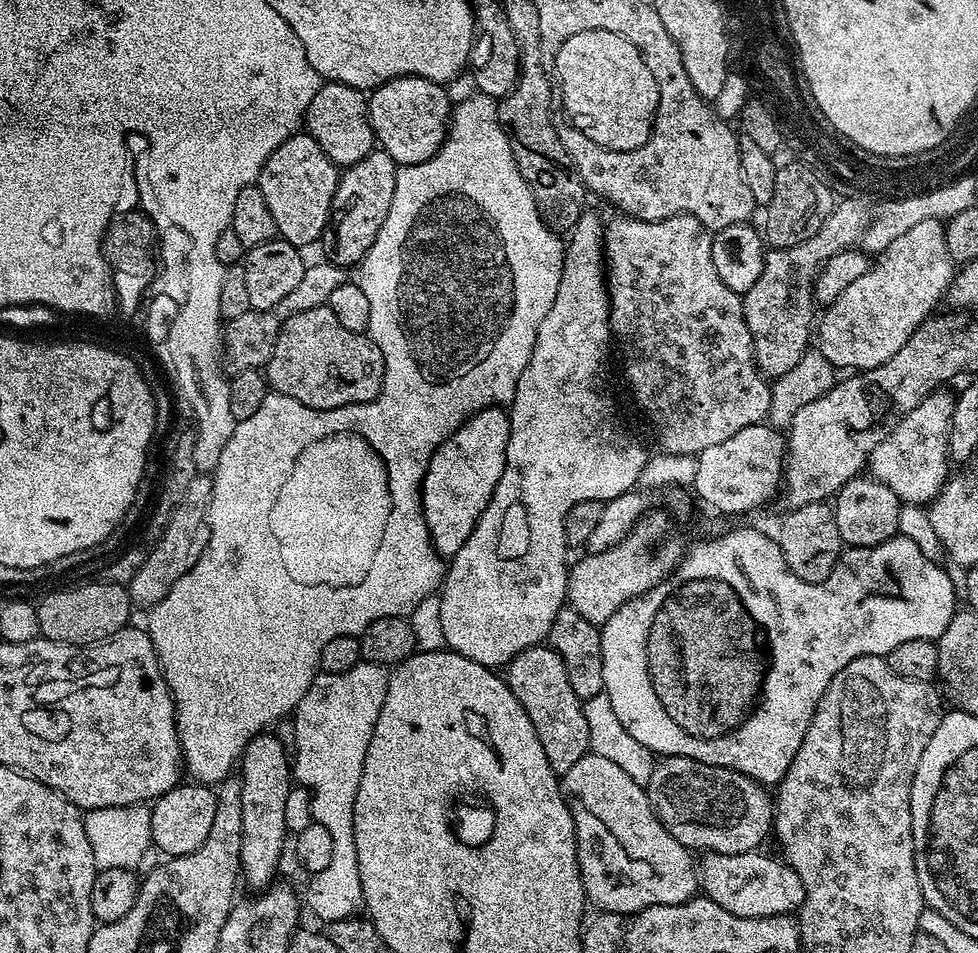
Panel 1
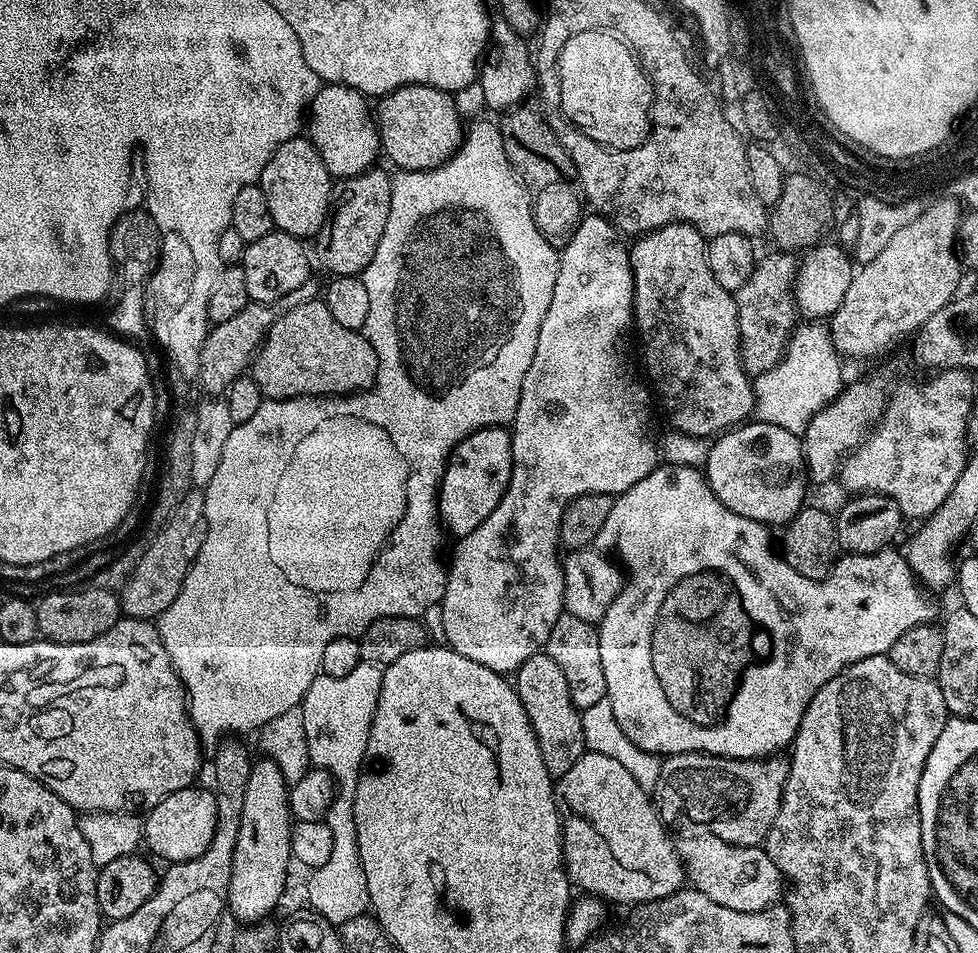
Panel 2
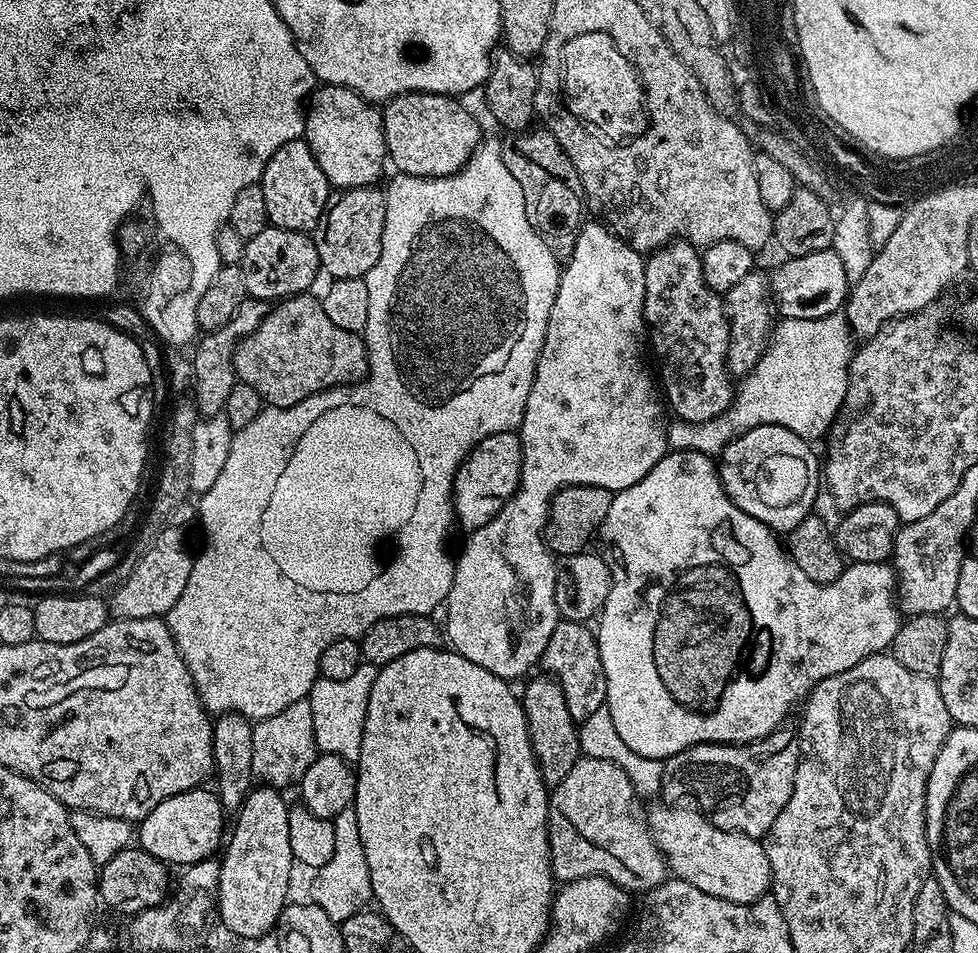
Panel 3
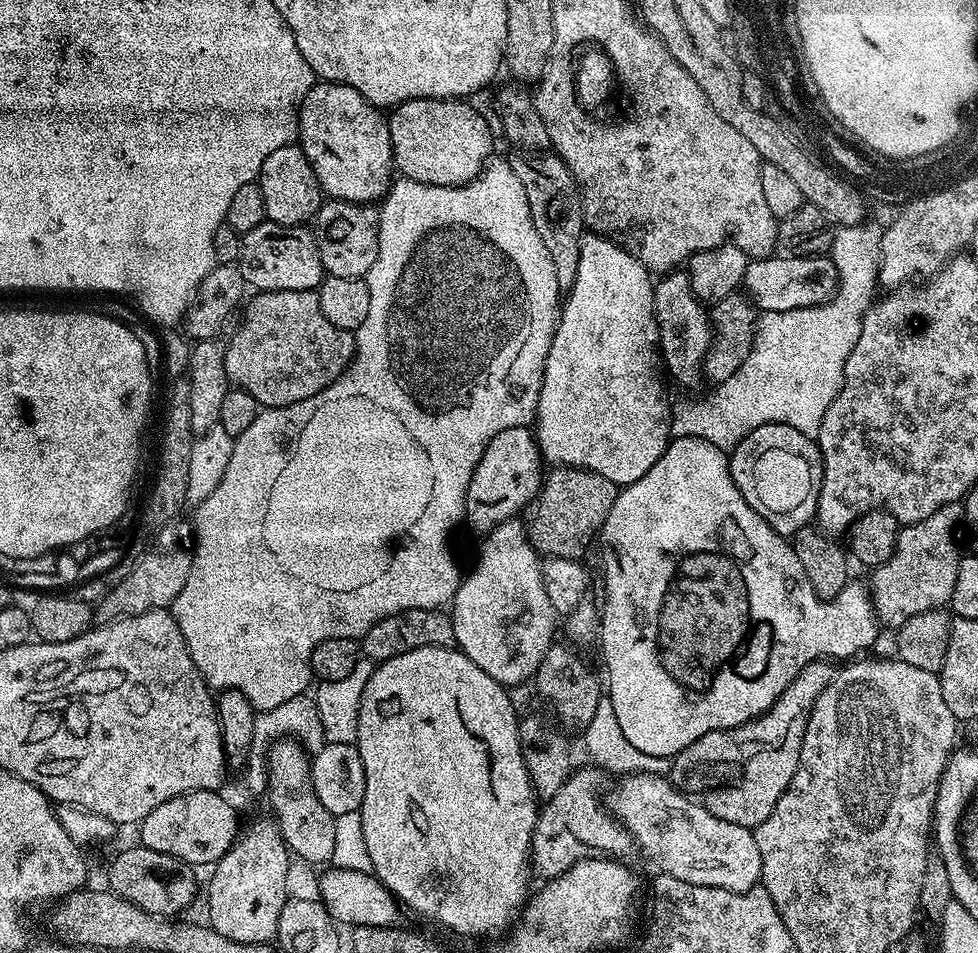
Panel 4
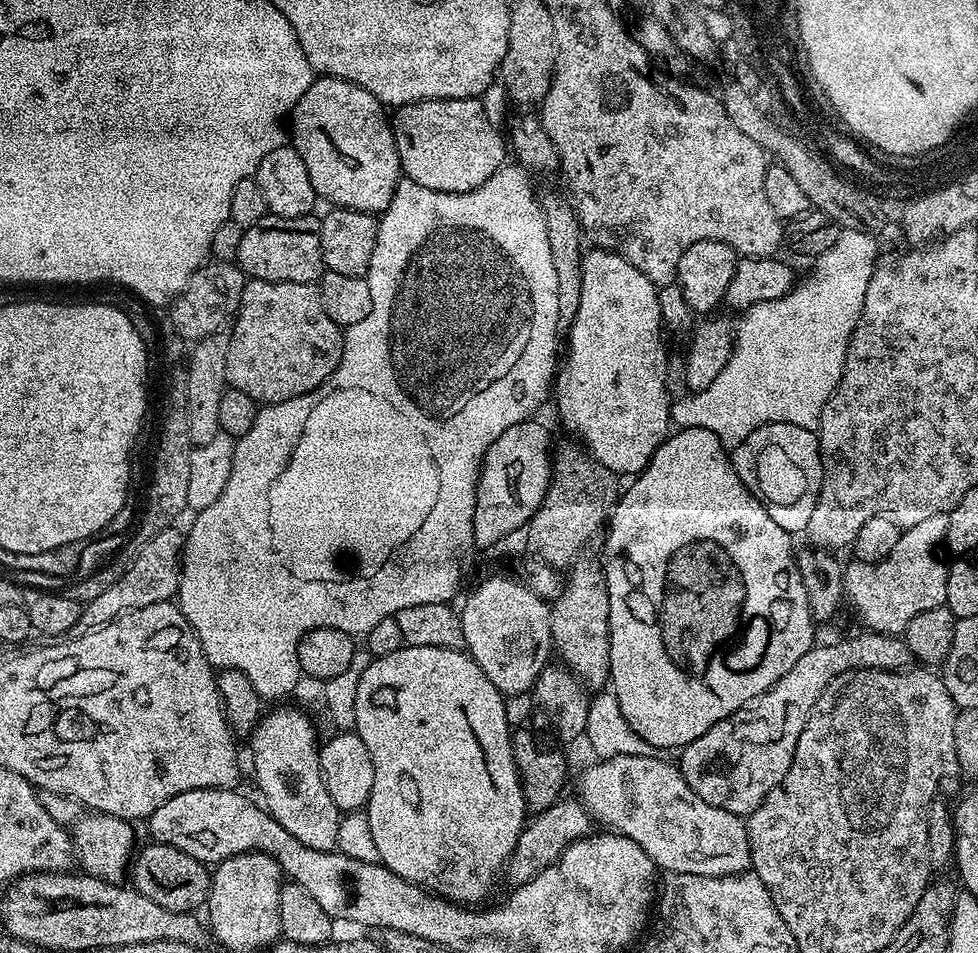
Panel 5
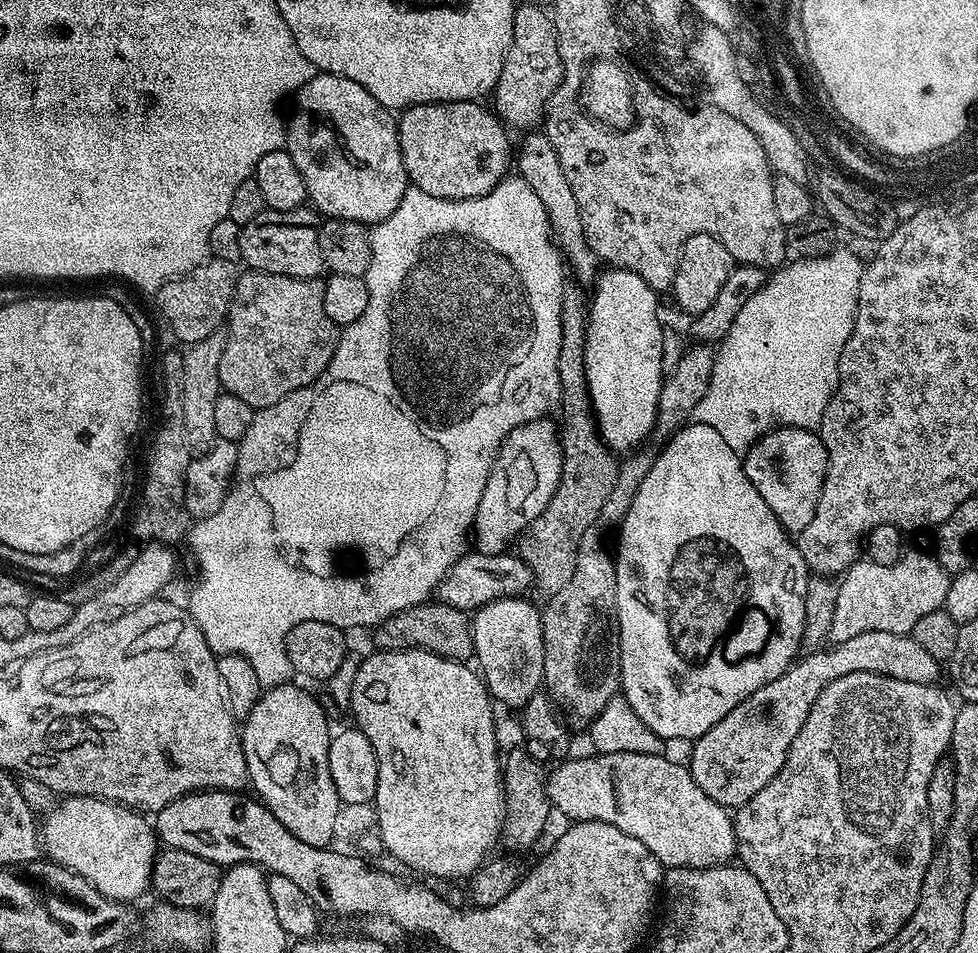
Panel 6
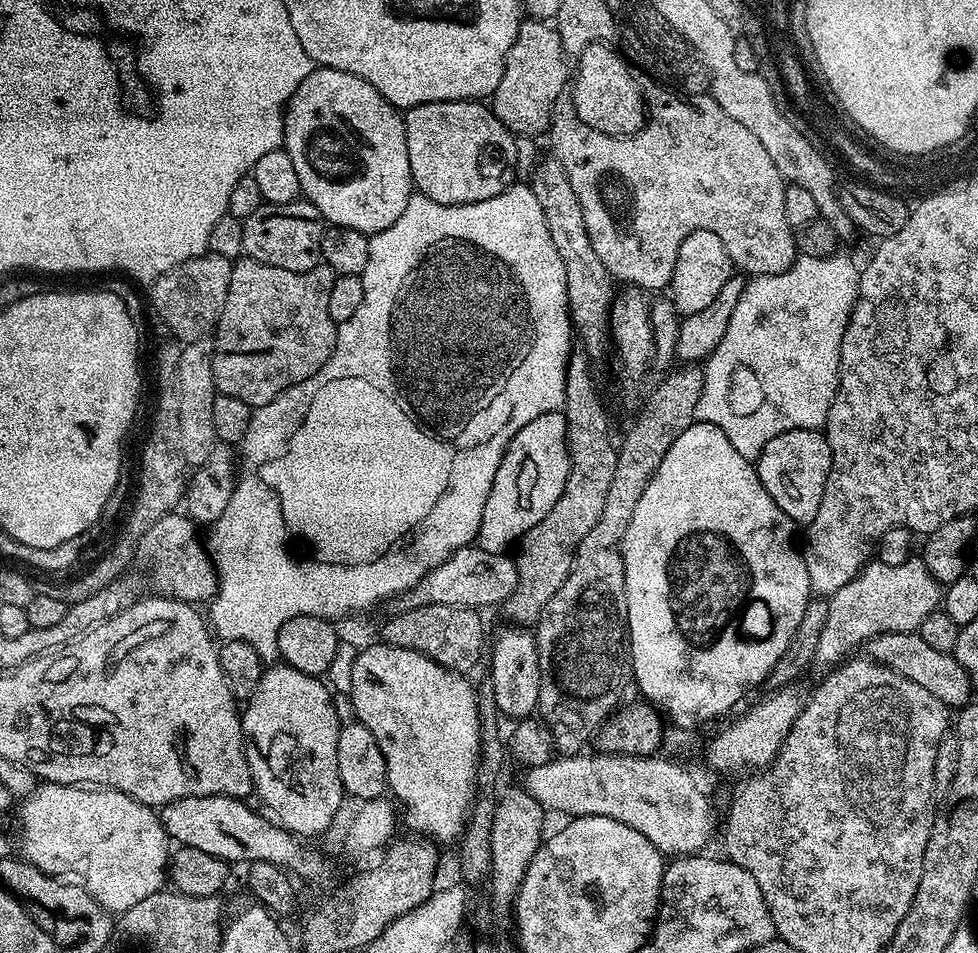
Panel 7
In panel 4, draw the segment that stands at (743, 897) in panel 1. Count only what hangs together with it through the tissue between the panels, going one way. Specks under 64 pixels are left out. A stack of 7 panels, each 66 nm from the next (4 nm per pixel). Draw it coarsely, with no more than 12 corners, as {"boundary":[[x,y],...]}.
{"boundary":[[667,775],[617,780],[606,807],[663,875],[760,884],[753,829]]}

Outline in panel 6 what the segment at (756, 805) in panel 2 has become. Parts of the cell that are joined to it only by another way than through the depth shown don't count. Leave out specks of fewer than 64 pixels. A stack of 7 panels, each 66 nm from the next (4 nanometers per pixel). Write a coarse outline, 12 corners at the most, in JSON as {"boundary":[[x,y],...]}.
{"boundary":[[866,630],[801,655],[691,745],[686,767],[735,810],[782,770],[830,682],[932,686],[912,635]]}

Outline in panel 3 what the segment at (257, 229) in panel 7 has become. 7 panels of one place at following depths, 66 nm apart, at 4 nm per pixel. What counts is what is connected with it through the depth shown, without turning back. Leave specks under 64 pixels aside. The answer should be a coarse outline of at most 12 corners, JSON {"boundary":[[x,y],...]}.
{"boundary":[[271,226],[246,241],[245,293],[279,302],[322,272],[309,233]]}

